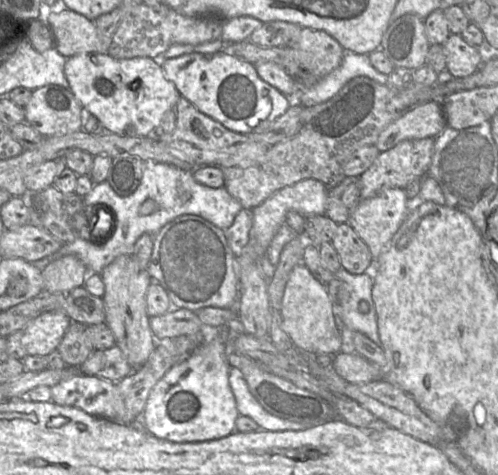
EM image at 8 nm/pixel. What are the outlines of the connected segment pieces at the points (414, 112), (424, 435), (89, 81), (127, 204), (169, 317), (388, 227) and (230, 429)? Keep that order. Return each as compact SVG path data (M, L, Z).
M428 101L408 110L383 130L375 143L380 152L408 139L436 138L446 127L441 101Z
M385 378L365 384L347 383L343 394L355 400L390 427L422 442L437 446L442 440L442 429L420 409L411 396Z
M77 54L67 58L64 74L69 89L84 111L95 116L105 132L120 136L153 135L164 114L174 110L181 97L175 85L165 77L161 59L115 59L108 54Z
M155 160L144 161L141 181L129 196L119 196L105 180L94 184L91 191L82 199L89 223L93 216L92 208L105 208L112 213L113 229L110 235L102 242L77 238L72 243L63 244L54 254L32 263L39 270L43 271L49 263L63 256L73 255L85 264L88 271L100 274L118 256L131 255L135 242L142 234L155 235L164 225L181 215L197 215L226 230L242 209L239 201L231 196L224 186L219 188L205 186L194 179L193 171Z
M186 308L175 312L149 317L149 326L154 339L172 338L201 330L202 322L197 312Z
M389 188L374 197L360 199L357 204L350 209L347 223L368 246L372 259L377 260L380 257L395 233L408 218L410 211L407 208L407 201L408 198L404 189Z
M227 325L217 327L220 330L212 341L204 343L187 359L171 367L150 391L143 412L145 428L152 435L181 443L220 439L236 431L235 421L240 413L237 410L235 397L229 384L231 366L226 355L229 328Z

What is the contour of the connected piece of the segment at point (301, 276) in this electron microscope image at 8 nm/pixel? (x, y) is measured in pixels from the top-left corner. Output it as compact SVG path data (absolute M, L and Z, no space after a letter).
M304 264L289 274L280 307L282 327L299 349L315 354L336 355L346 350L346 339L334 322L332 301L327 291Z

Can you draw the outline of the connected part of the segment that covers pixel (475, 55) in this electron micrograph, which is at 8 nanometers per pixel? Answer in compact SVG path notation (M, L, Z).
M451 33L442 45L446 55L446 70L454 78L468 77L482 64L478 48L468 44L461 35Z

